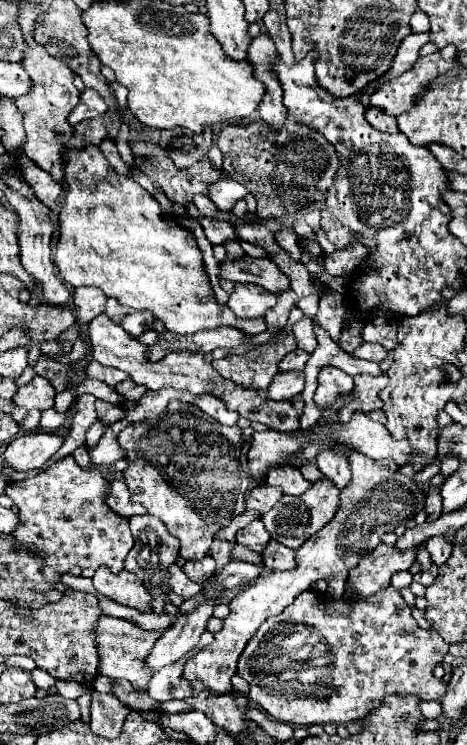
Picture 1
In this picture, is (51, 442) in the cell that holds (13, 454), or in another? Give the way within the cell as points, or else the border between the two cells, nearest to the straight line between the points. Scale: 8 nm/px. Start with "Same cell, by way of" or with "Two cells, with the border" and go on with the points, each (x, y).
Same cell, by way of (32, 444)

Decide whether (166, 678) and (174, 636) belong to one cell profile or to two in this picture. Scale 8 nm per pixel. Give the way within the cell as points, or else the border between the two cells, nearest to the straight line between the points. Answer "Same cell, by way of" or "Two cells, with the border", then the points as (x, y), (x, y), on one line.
Two cells, with the border (153, 675), (157, 674), (161, 669), (163, 669), (163, 667), (176, 663), (177, 661), (180, 661), (182, 659), (185, 659)

